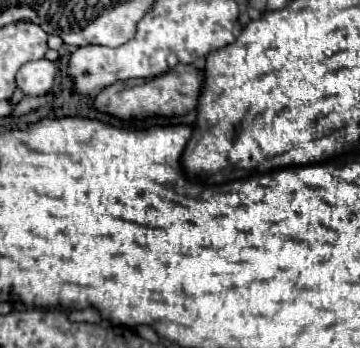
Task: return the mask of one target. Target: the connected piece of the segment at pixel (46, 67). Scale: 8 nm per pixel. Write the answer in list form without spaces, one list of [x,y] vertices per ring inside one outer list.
[[[48,59],[30,61],[18,71],[16,83],[26,95],[44,95],[52,89],[56,71],[58,69],[54,61],[48,61]]]

